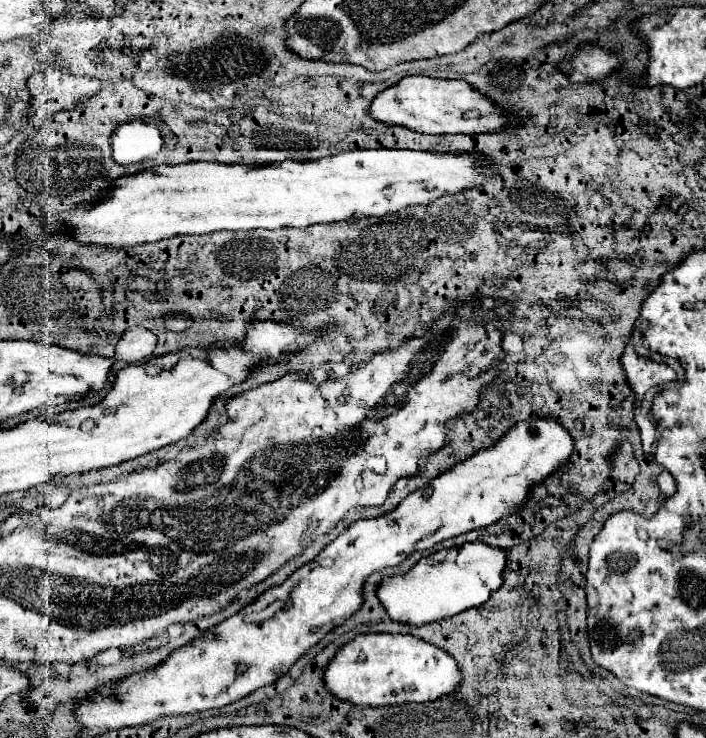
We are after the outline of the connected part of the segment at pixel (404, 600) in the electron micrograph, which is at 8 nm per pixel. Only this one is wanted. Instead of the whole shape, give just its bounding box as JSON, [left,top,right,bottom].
[377,543,505,625]

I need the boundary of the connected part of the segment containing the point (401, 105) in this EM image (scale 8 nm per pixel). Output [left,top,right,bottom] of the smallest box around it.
[369,77,519,135]

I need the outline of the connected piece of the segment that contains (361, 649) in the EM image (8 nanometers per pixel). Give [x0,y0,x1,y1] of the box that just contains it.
[325,635,461,705]

